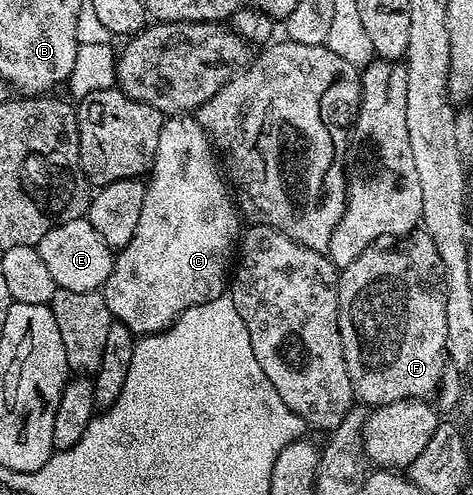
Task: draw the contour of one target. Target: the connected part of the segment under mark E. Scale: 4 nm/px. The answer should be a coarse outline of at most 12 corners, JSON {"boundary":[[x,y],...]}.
{"boundary":[[89,217],[36,249],[59,290],[101,291],[114,267]]}

